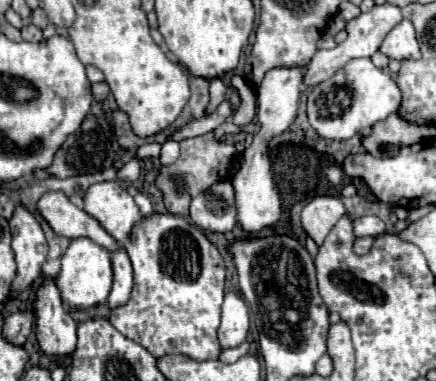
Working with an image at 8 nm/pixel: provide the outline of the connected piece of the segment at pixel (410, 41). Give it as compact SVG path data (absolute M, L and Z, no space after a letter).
M402 20L398 26L390 30L390 34L384 38L380 52L394 60L406 60L406 58L420 58L420 46L416 40L416 32L410 20Z

